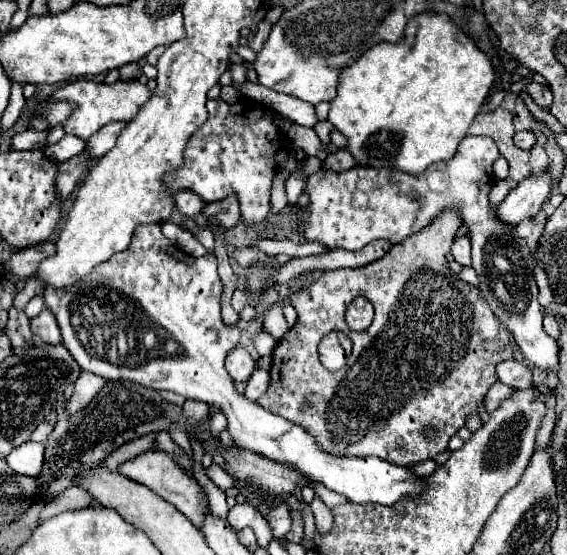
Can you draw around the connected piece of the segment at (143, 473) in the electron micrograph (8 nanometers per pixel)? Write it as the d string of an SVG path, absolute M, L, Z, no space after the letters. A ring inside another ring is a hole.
M145 451L141 455L137 455L135 459L123 463L119 467L119 473L123 473L123 477L135 481L135 483L141 483L145 487L149 487L151 491L155 491L159 497L163 497L167 503L171 503L173 507L177 507L187 519L191 519L191 523L201 529L203 527L203 507L205 507L205 495L203 495L203 489L199 487L199 483L189 477L187 473L183 473L183 469L179 465L175 465L175 461L171 459L171 455L163 453L163 451Z

